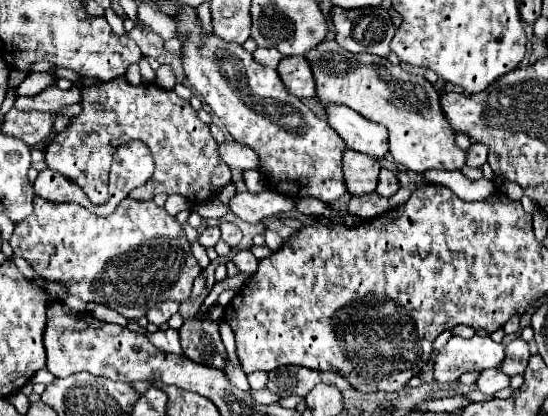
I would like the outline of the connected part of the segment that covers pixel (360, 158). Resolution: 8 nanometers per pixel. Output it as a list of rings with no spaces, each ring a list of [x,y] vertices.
[[[351,149],[343,151],[343,175],[351,195],[365,195],[375,191],[379,169],[379,159]]]

